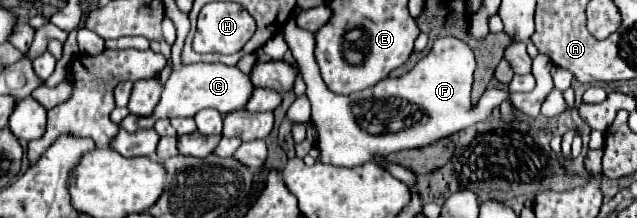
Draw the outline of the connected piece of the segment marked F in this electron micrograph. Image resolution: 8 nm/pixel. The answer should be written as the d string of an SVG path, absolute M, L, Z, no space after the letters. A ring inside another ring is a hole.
M294 18L284 24L282 32L306 82L306 96L312 104L312 122L316 124L320 136L320 140L316 142L322 152L320 162L332 166L354 168L368 162L374 154L388 156L406 148L424 148L440 138L446 138L476 122L486 120L492 110L508 98L508 92L491 88L472 106L473 69L476 68L474 52L464 40L458 40L454 36L436 40L428 56L422 58L408 74L400 78L380 80L368 90L338 96L326 88L324 80L318 74L318 64L314 58L314 34L298 28ZM396 100L406 100L408 104L422 110L428 116L428 122L416 122L414 126L400 130L396 126Z

